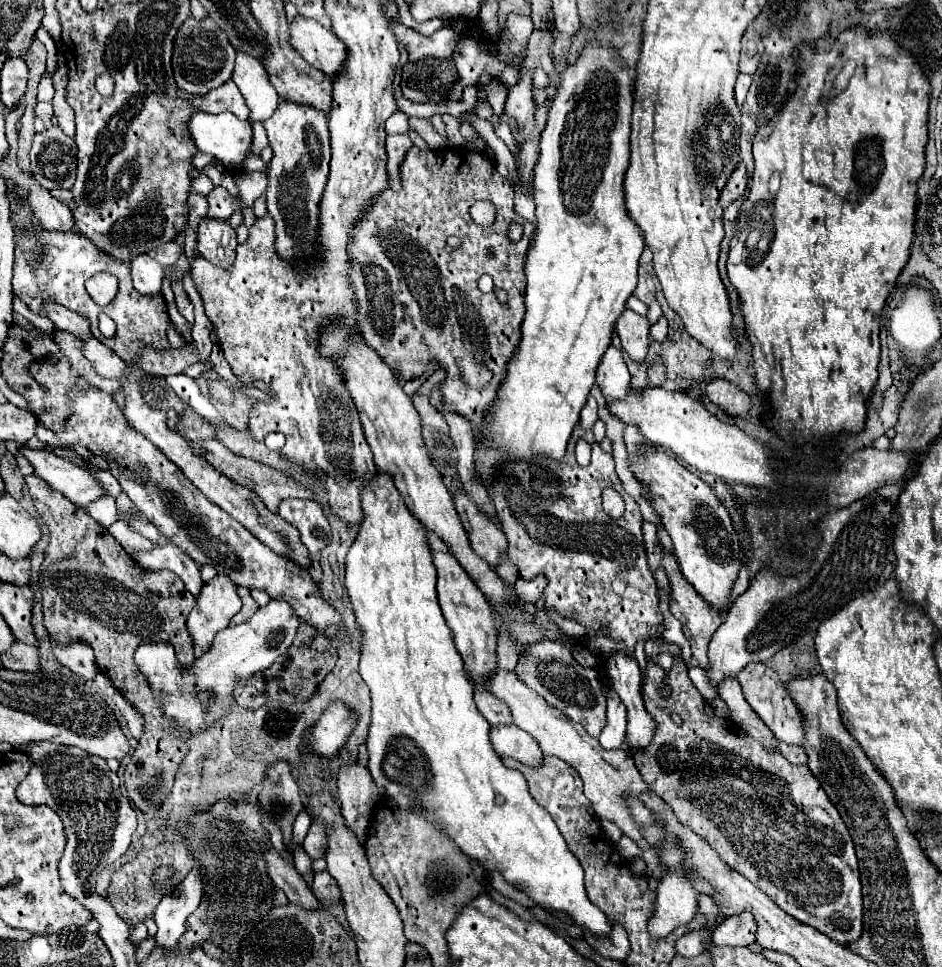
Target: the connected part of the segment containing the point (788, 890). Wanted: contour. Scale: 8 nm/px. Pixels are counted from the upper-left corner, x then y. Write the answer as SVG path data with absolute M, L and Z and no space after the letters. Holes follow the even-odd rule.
M648 660L648 670L646 670L646 680L644 680L644 690L642 690L642 698L644 698L644 706L646 712L654 718L656 722L656 733L652 738L652 742L643 750L636 751L632 754L634 764L638 768L638 772L642 774L644 782L674 810L676 818L680 820L682 826L688 826L692 832L696 832L700 838L704 838L718 854L720 858L734 868L736 872L740 872L742 876L746 876L752 884L756 884L766 896L770 896L786 914L794 916L796 920L820 930L822 934L826 934L828 938L840 942L840 944L850 944L860 936L862 930L862 890L860 890L860 876L858 876L858 860L856 860L856 852L854 852L854 844L850 838L850 832L846 828L846 824L840 818L840 812L832 806L830 798L826 796L826 792L822 790L820 782L812 776L812 772L808 770L808 766L794 766L790 764L780 752L768 752L764 748L764 744L748 734L744 734L744 730L740 730L738 734L738 726L734 728L726 718L718 718L714 708L710 704L706 704L706 700L700 696L700 692L694 688L692 680L688 678L688 670L686 664L682 660L676 660L676 664L672 666L670 672L664 672L658 664ZM668 684L670 686L670 696L662 694L662 686ZM672 714L678 714L682 718L682 726L676 726L672 722Z

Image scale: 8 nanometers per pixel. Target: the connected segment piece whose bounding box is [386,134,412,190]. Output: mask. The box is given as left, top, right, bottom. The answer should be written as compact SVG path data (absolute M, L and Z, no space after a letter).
M390 134L386 138L386 154L388 154L388 175L390 187L393 190L400 190L401 182L398 182L398 166L404 160L404 154L412 146L412 140L406 134Z

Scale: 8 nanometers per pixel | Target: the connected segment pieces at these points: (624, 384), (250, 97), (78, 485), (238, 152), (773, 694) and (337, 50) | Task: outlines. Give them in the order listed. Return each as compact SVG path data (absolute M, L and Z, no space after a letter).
M610 346L602 356L596 370L596 386L602 390L608 404L626 400L630 394L630 374L618 348Z
M238 52L232 80L250 108L250 122L264 122L274 114L278 106L278 94L272 90L268 74L258 58Z
M22 446L18 454L22 454L34 466L34 474L38 478L42 478L50 488L62 492L76 506L86 508L90 502L102 496L100 486L96 486L94 478L88 478L86 468L78 468L48 450L30 450Z
M196 112L186 122L188 138L194 142L196 150L202 154L212 154L214 158L224 162L224 168L240 168L242 160L246 158L248 148L252 146L252 124L248 120L236 118L232 112L220 112L220 114L204 114Z
M754 662L752 666L746 666L738 676L738 682L742 686L742 692L744 692L744 698L746 702L750 704L750 708L760 716L760 720L772 730L772 734L782 740L782 742L788 742L788 744L798 744L802 746L802 736L804 736L804 730L802 730L802 718L790 698L790 694L786 692L782 680L778 678L778 674L768 668L766 664L758 664Z
M296 16L294 22L288 24L288 32L290 46L310 66L320 72L328 72L332 78L336 76L340 62L344 62L344 44L332 34L332 30L326 30L310 18Z

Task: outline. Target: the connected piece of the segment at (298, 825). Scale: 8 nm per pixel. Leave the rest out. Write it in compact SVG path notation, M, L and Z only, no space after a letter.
M300 812L298 818L296 818L296 822L294 822L294 834L292 834L292 840L294 840L296 844L302 844L304 836L306 836L306 832L308 832L308 828L310 828L310 824L312 824L310 816L308 816L306 812Z

